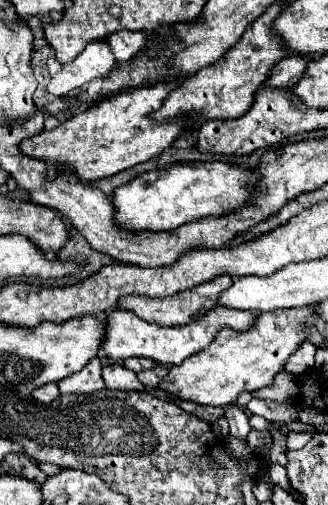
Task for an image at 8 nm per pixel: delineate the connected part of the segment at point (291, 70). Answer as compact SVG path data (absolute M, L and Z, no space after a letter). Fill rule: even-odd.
M288 54L286 58L282 58L274 68L272 68L272 74L270 74L270 80L266 82L268 86L274 86L274 88L292 88L300 78L302 78L302 72L306 70L306 64L310 62L312 58L302 58L298 54Z

